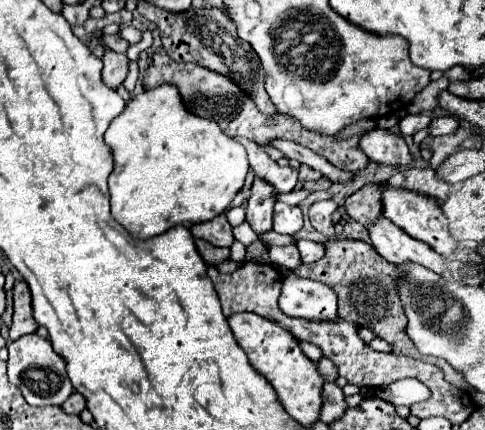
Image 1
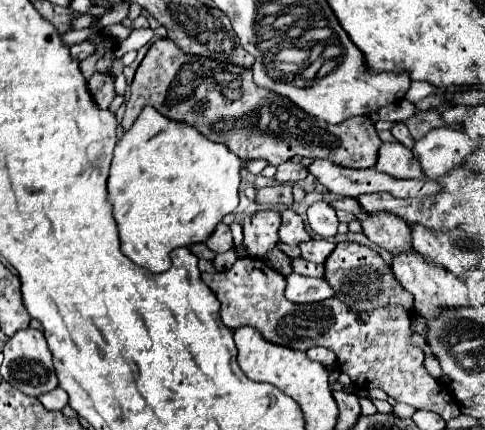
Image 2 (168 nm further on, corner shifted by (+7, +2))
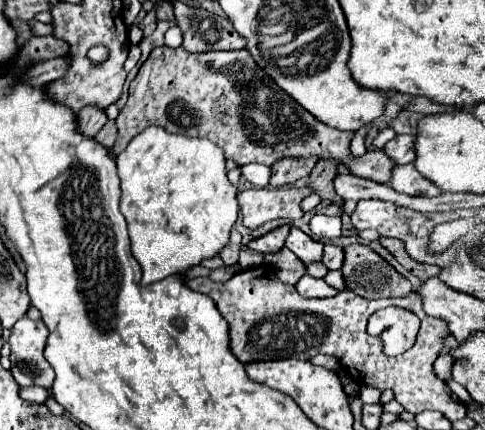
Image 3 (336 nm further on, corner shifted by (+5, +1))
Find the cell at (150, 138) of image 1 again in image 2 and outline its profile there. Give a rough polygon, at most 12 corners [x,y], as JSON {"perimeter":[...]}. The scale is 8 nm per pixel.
{"perimeter":[[145,106],[113,150],[121,250],[149,272],[239,204],[243,162]]}

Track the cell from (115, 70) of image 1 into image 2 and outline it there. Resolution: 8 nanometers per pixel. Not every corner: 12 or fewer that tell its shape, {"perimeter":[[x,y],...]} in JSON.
{"perimeter":[[93,74],[89,90],[101,108],[115,98],[115,76]]}

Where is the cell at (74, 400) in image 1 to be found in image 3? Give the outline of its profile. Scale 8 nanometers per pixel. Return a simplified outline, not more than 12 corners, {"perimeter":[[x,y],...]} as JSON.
{"perimeter":[[21,387],[21,397],[45,403],[49,393],[43,387]]}

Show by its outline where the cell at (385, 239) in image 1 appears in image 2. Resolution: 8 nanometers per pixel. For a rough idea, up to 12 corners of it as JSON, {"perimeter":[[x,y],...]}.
{"perimeter":[[417,252],[393,254],[391,272],[415,310],[467,304],[467,286]]}

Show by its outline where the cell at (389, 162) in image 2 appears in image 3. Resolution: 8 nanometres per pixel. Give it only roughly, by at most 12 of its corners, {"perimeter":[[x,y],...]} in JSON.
{"perimeter":[[413,163],[397,165],[391,187],[405,195],[435,197],[443,191]]}

